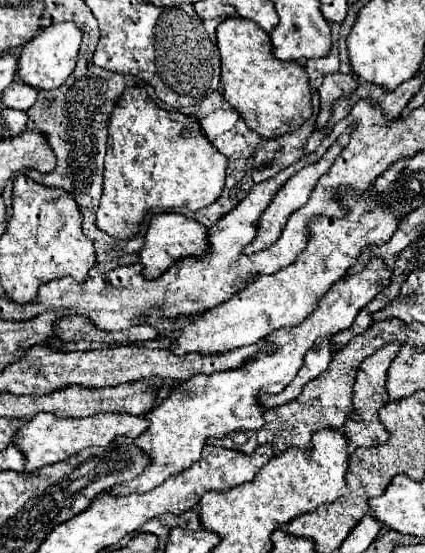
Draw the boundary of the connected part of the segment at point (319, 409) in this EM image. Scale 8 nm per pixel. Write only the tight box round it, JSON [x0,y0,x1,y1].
[206,319,406,455]

